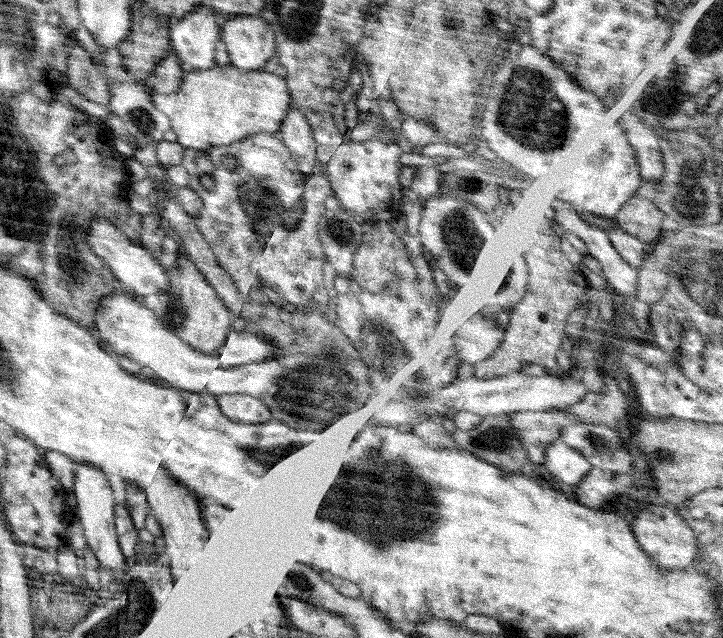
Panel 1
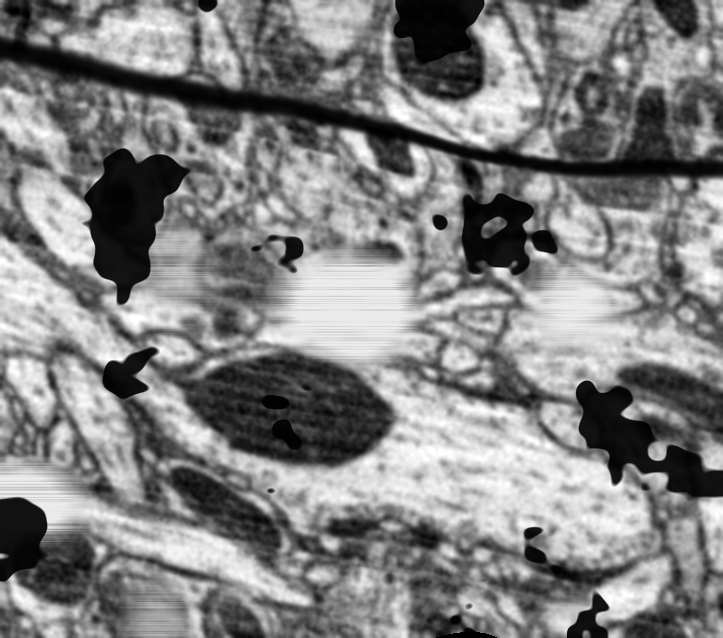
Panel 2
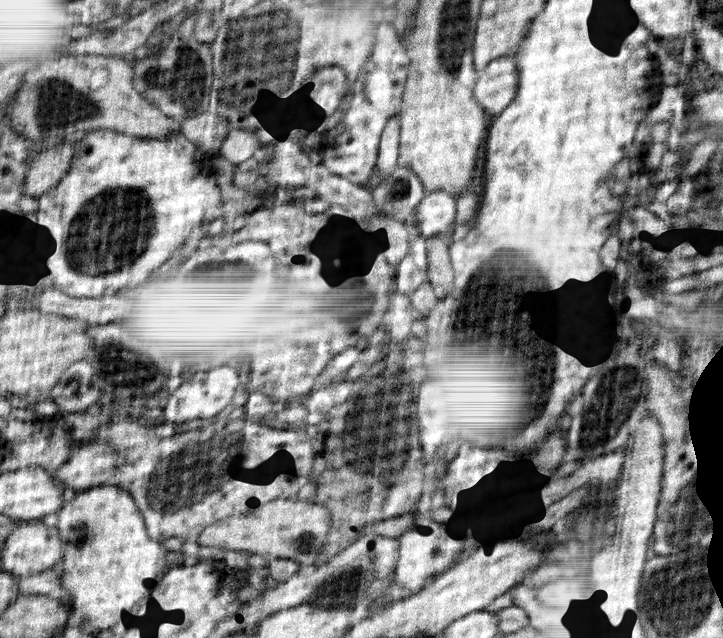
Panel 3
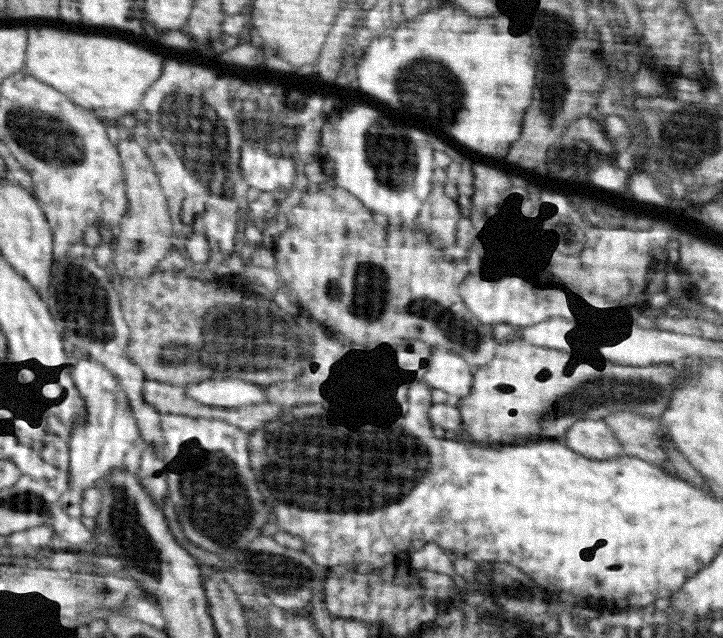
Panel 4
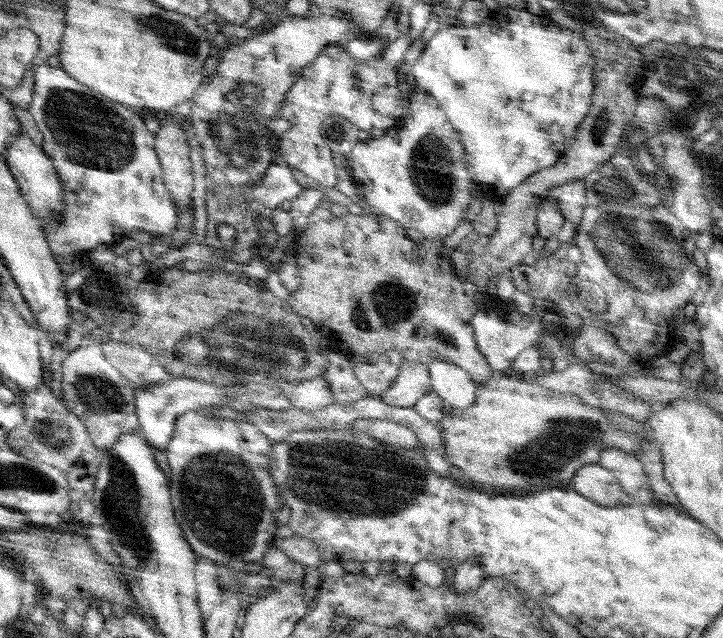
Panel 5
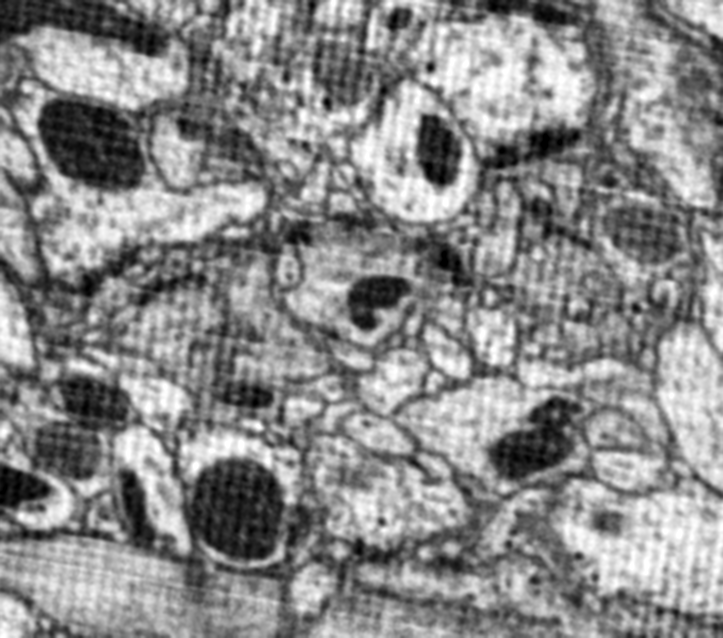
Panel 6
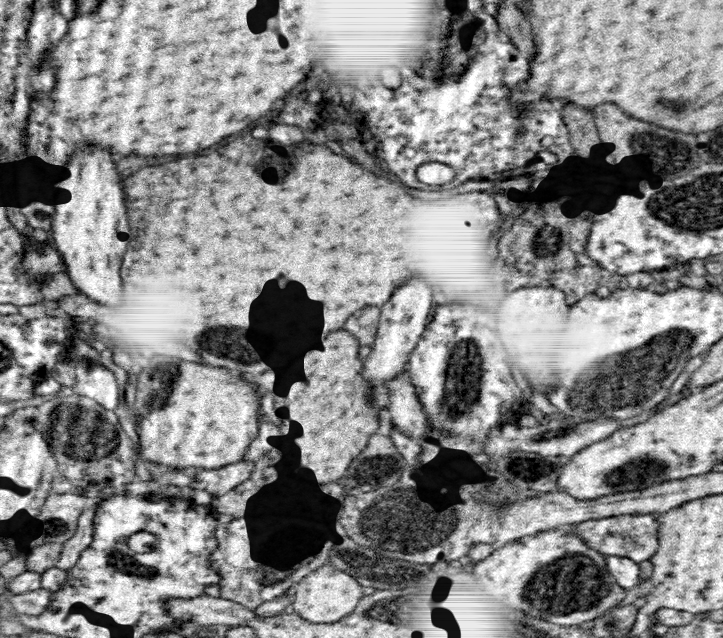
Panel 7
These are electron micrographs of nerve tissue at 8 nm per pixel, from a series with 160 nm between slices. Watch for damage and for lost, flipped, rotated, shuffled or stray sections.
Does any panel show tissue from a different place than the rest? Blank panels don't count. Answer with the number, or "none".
7

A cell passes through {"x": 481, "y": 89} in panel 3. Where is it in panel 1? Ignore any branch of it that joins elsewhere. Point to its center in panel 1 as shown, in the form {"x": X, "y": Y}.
{"x": 662, "y": 533}

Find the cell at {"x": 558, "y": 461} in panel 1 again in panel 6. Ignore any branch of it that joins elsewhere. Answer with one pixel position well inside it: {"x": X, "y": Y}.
{"x": 447, "y": 355}

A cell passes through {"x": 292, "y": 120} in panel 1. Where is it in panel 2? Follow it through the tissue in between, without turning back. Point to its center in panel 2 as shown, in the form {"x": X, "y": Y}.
{"x": 217, "y": 54}

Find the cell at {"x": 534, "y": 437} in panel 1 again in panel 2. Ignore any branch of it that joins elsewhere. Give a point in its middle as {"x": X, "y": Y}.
{"x": 417, "y": 345}

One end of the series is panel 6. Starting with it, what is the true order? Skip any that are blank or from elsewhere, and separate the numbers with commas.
6, 5, 4, 3, 2, 1

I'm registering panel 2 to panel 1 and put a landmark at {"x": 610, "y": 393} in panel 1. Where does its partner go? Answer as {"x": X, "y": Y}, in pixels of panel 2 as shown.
{"x": 512, "y": 292}

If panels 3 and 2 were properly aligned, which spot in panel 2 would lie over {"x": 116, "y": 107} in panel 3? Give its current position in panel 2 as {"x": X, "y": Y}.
{"x": 560, "y": 56}

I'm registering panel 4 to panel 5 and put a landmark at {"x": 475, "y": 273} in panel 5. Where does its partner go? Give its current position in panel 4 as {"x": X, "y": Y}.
{"x": 448, "y": 236}

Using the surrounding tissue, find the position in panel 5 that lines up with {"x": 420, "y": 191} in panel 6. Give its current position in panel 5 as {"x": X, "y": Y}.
{"x": 419, "y": 197}

